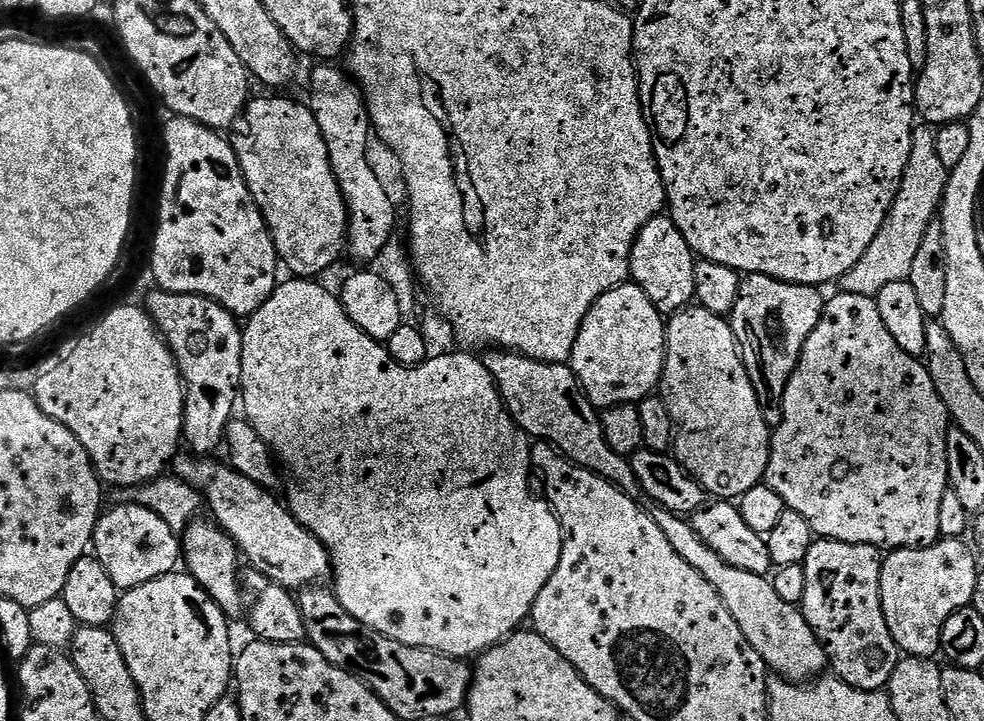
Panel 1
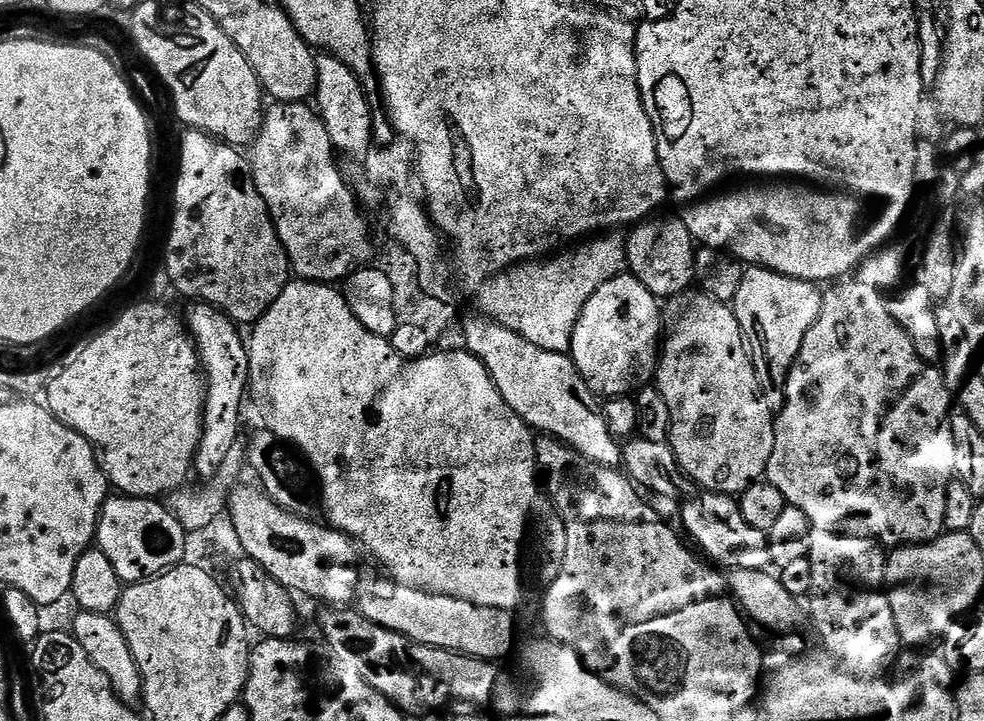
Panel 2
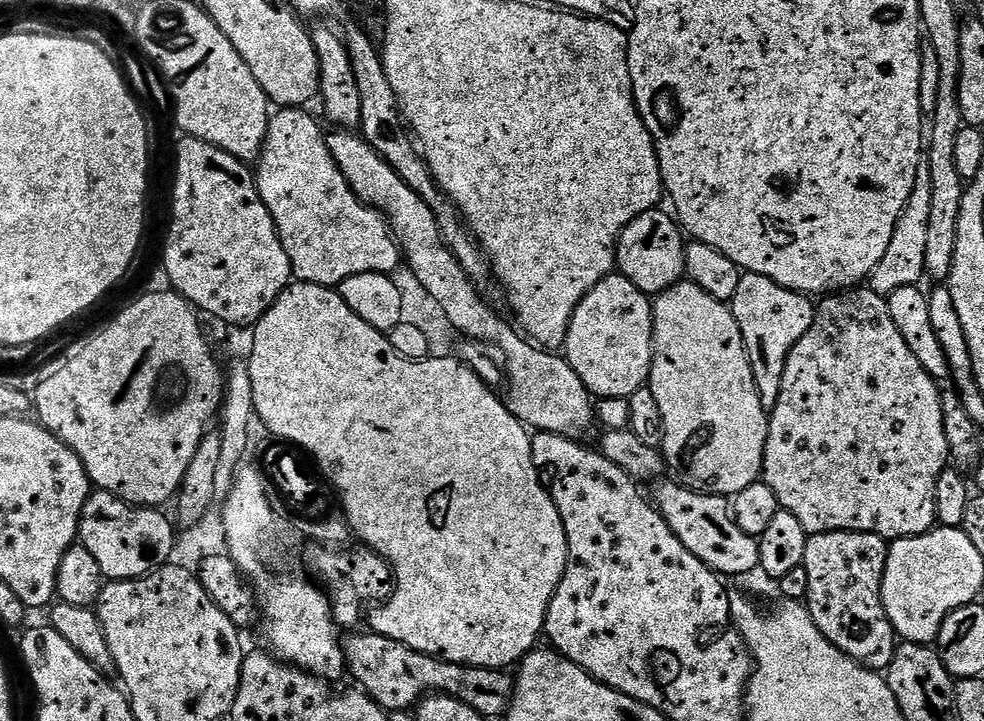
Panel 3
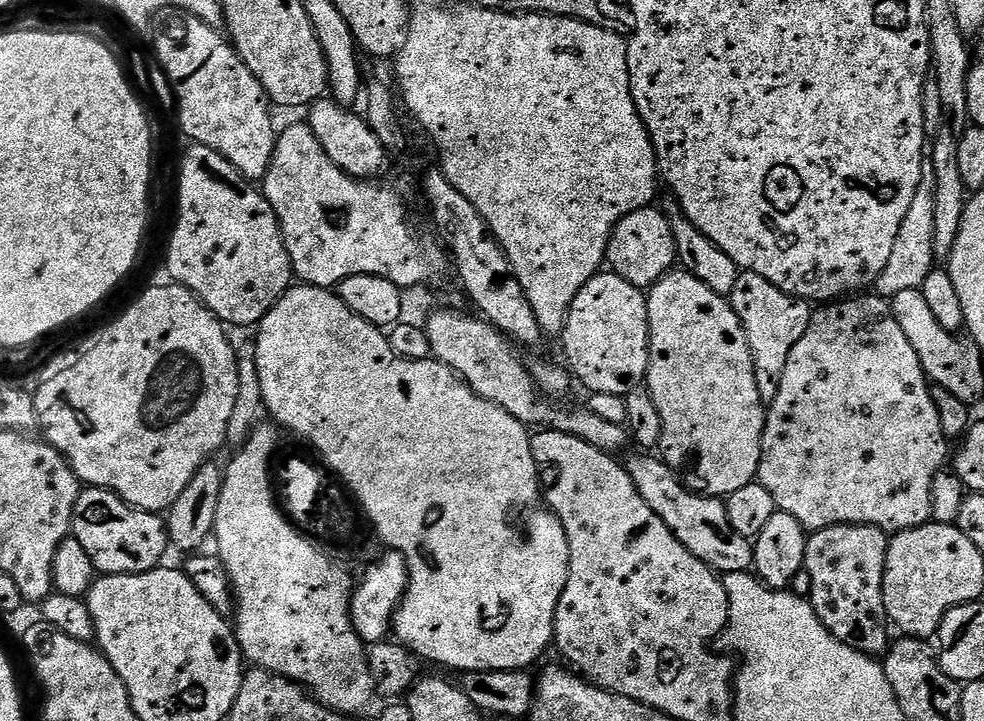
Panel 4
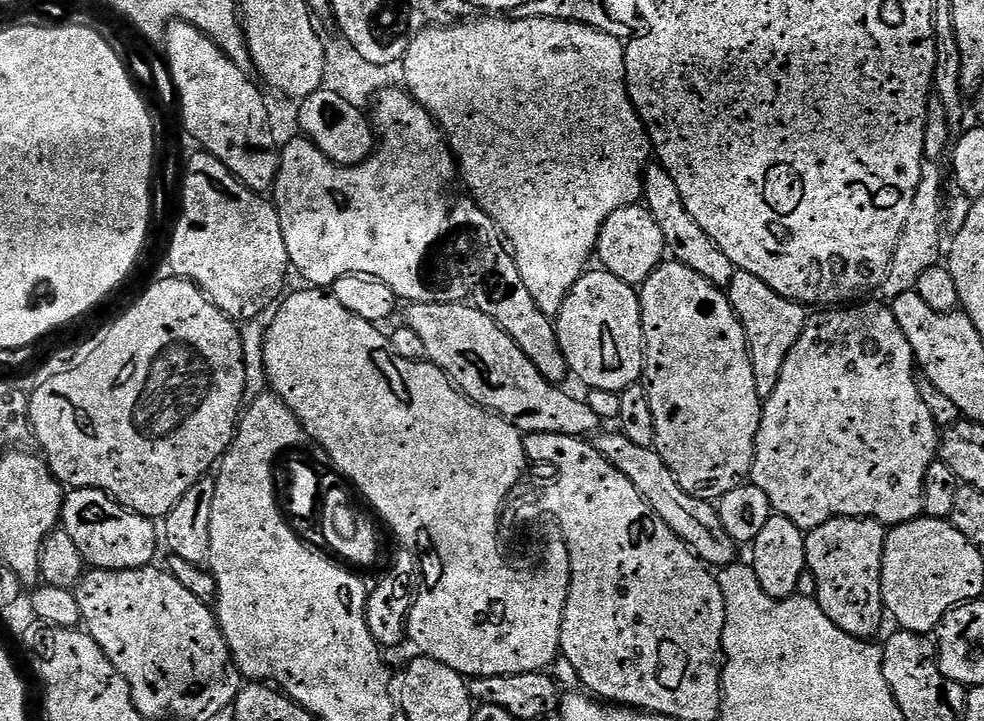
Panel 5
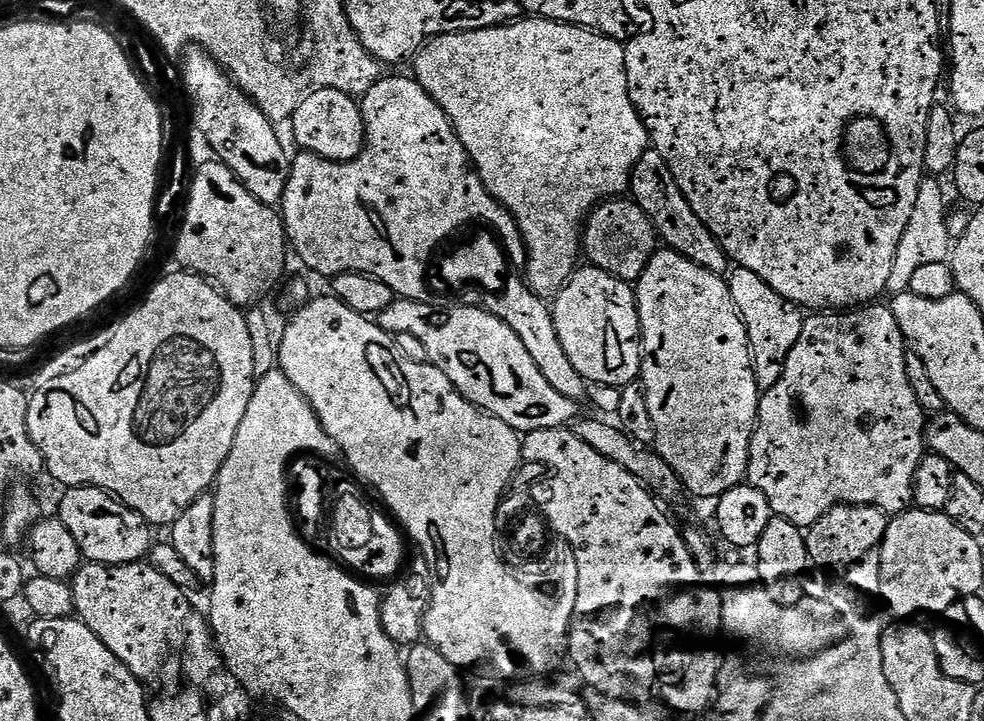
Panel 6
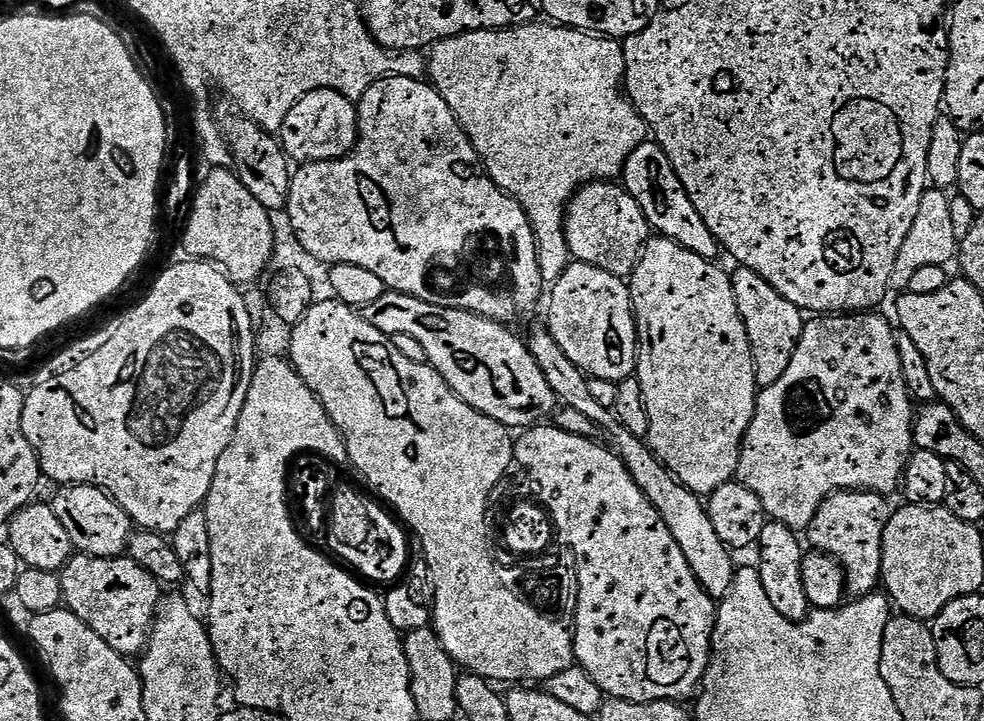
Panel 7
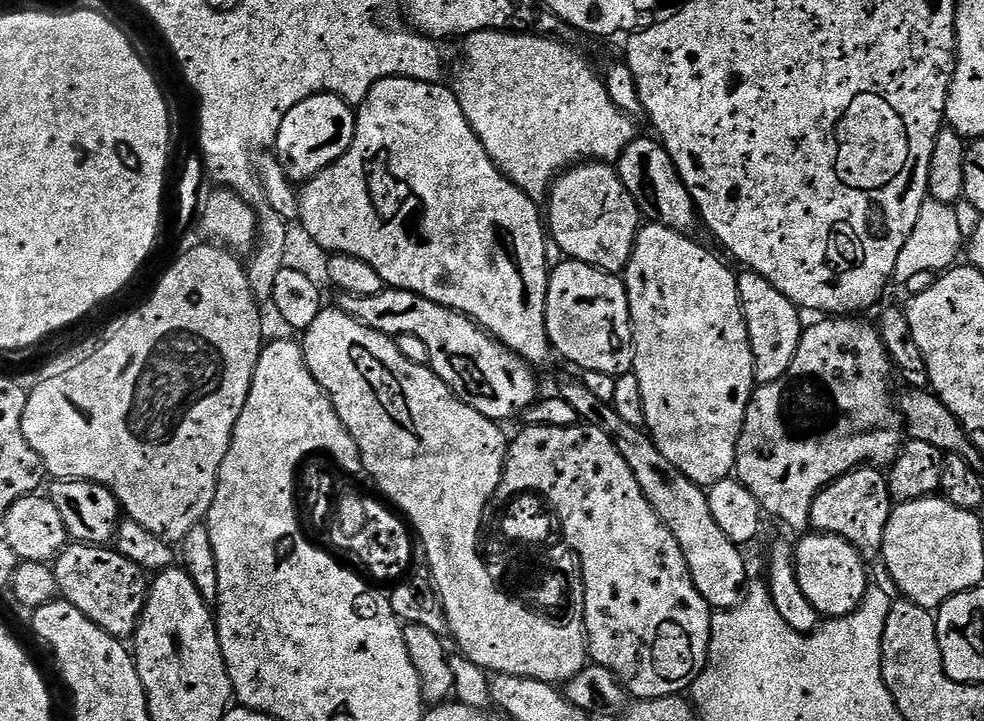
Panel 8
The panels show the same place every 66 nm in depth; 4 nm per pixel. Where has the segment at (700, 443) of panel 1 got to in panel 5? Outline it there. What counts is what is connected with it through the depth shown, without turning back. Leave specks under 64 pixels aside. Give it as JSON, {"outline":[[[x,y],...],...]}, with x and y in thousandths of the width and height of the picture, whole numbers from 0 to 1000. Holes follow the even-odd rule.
{"outline":[[[686,363],[670,366],[661,380],[661,386],[657,386],[653,394],[649,395],[648,409],[652,452],[654,454],[653,526],[657,528],[659,540],[661,569],[665,569],[665,596],[667,598],[665,620],[677,641],[680,652],[687,659],[687,666],[691,670],[693,680],[697,680],[702,688],[707,688],[710,693],[731,695],[732,689],[761,664],[766,641],[768,609],[772,595],[774,552],[770,546],[770,535],[766,535],[766,508],[762,502],[762,491],[760,490],[760,466],[756,460],[756,454],[752,451],[752,442],[749,441],[748,431],[744,427],[744,420],[740,416],[739,409],[729,395],[723,394],[717,386],[713,386],[713,380],[701,374],[701,369],[696,366]]]}

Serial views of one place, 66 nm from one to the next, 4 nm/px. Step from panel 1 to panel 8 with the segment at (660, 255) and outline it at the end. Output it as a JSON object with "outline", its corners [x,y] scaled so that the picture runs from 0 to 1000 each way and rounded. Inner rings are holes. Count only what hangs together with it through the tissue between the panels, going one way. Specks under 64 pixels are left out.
{"outline":[[[590,225],[570,239],[565,245],[556,273],[555,311],[559,318],[560,331],[573,348],[578,361],[590,361],[614,377],[633,379],[638,370],[638,361],[646,340],[646,326],[650,323],[652,304],[651,284],[638,268],[636,258],[630,251],[629,237],[618,225]]]}

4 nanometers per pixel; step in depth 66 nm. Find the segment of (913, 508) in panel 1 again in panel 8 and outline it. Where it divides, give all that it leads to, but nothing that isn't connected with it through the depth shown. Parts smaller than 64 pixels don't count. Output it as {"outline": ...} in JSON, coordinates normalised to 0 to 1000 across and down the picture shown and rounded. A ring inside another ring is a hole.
{"outline":[[[833,441],[830,449],[822,448],[817,456],[817,466],[813,470],[813,479],[811,480],[811,491],[807,491],[807,502],[803,508],[803,513],[799,513],[799,519],[795,524],[791,524],[787,530],[782,533],[774,533],[769,537],[768,542],[764,546],[764,555],[760,559],[760,573],[756,581],[756,594],[752,598],[752,612],[748,620],[748,648],[746,650],[747,659],[750,662],[753,671],[758,673],[764,684],[768,687],[768,693],[771,696],[773,706],[777,712],[780,710],[785,716],[790,716],[797,727],[802,727],[807,736],[817,741],[822,736],[823,723],[825,720],[825,698],[827,691],[835,681],[841,671],[848,670],[852,663],[856,663],[860,656],[865,655],[868,649],[876,649],[879,646],[902,646],[910,639],[911,634],[915,631],[917,617],[921,610],[921,589],[916,578],[915,567],[912,556],[909,553],[909,544],[907,549],[907,510],[909,512],[909,501],[903,490],[902,479],[899,477],[897,465],[889,448],[881,449],[880,445],[874,444],[878,441]]]}

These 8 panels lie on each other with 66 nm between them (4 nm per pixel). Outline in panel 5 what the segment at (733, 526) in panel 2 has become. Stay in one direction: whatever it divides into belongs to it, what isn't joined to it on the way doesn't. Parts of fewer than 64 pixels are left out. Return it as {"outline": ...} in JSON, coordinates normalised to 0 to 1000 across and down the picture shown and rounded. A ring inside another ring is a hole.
{"outline":[[[629,596],[617,599],[611,598],[605,606],[604,614],[615,635],[630,649],[640,669],[661,696],[661,702],[685,735],[685,741],[691,745],[716,784],[735,785],[737,782],[749,781],[750,756],[745,743],[738,735],[738,730],[732,717],[732,706],[727,698],[718,693],[710,693],[707,688],[702,688],[697,680],[691,677],[691,670],[687,666],[687,659],[677,646],[677,641],[667,626],[666,620],[658,621],[648,619],[645,613],[640,613],[634,601]]]}

